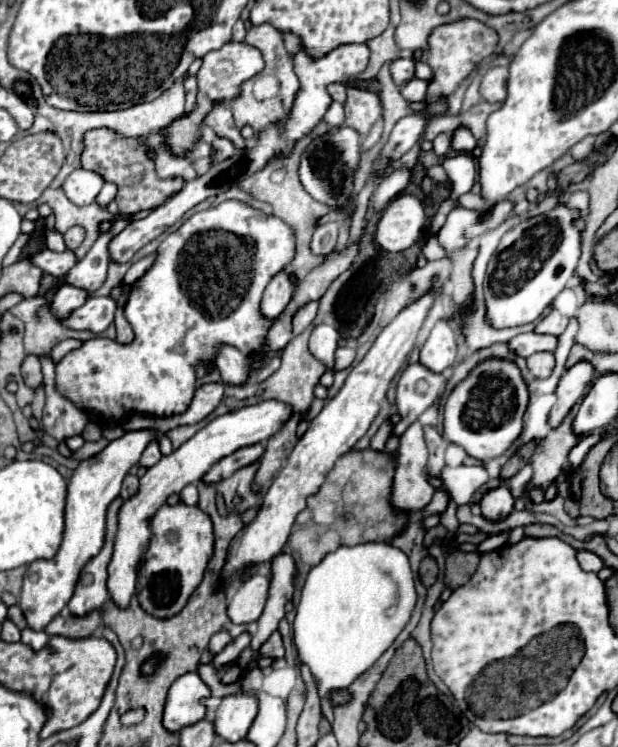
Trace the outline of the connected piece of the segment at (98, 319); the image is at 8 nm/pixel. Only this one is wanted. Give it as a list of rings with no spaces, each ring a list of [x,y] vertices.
[[[89,297],[83,307],[75,309],[75,313],[63,321],[63,325],[69,329],[87,329],[99,335],[113,323],[115,309],[117,305],[111,297]]]

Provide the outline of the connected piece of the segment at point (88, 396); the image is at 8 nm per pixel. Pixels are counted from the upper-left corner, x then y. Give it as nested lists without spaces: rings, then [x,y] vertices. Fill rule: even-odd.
[[[227,199],[217,207],[191,215],[177,231],[169,233],[159,243],[155,265],[131,287],[125,317],[135,331],[135,341],[131,345],[119,345],[117,341],[101,337],[85,341],[79,349],[67,353],[57,365],[57,391],[69,397],[79,409],[89,409],[101,415],[105,425],[123,423],[131,411],[151,417],[171,417],[187,411],[195,393],[197,363],[215,357],[215,349],[223,343],[237,347],[243,355],[265,345],[273,321],[261,317],[259,301],[269,279],[283,271],[293,257],[293,227],[279,217],[249,207],[247,203]]]

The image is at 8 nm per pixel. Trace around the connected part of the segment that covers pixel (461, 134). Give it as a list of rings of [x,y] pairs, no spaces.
[[[459,127],[459,129],[453,133],[451,145],[453,145],[453,149],[455,149],[455,151],[459,151],[459,153],[471,153],[471,151],[475,149],[477,141],[475,141],[475,137],[471,135],[471,131],[469,131],[469,129]]]

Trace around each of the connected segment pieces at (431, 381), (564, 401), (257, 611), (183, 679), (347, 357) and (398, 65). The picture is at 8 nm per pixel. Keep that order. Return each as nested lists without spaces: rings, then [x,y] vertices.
[[[413,363],[407,367],[399,379],[397,387],[397,411],[401,421],[393,428],[395,435],[401,435],[405,429],[425,411],[425,407],[433,405],[445,391],[447,379],[441,373],[433,373],[421,363]]]
[[[581,361],[579,365],[573,365],[559,381],[557,385],[557,403],[551,409],[549,415],[549,425],[555,429],[563,423],[571,407],[583,397],[587,385],[591,381],[591,365],[587,361]]]
[[[253,575],[239,585],[227,605],[227,613],[233,623],[253,623],[261,617],[271,579],[265,575]]]
[[[195,671],[181,675],[169,689],[163,725],[169,731],[179,731],[195,721],[201,721],[205,717],[205,705],[201,701],[209,695],[209,687]]]
[[[339,347],[335,351],[335,371],[347,369],[355,361],[355,349],[353,347]]]
[[[395,59],[391,63],[391,73],[393,79],[399,87],[403,87],[407,81],[411,81],[415,77],[415,61],[413,59]]]

